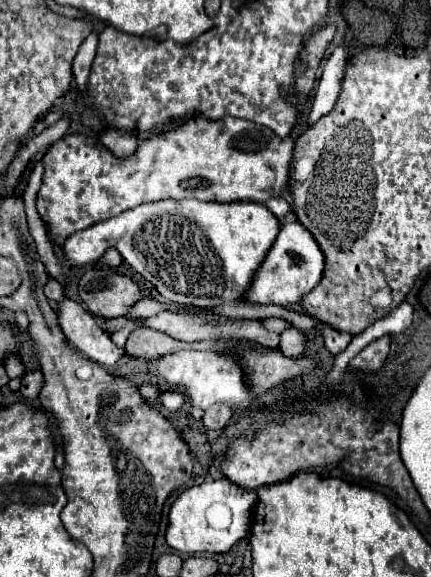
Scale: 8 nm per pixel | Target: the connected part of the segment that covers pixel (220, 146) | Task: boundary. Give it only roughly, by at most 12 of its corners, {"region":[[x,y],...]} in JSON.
{"region":[[194,116],[116,158],[72,130],[44,156],[52,242],[164,198],[266,202],[292,136]]}

